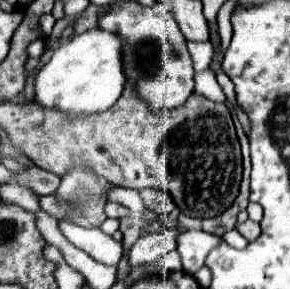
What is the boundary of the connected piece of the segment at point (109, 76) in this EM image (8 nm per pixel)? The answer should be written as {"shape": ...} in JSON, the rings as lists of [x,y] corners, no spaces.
{"shape":[[[91,29],[71,37],[35,75],[35,103],[59,109],[69,117],[87,117],[107,111],[121,97],[125,75],[121,67],[121,39],[103,29]]]}

